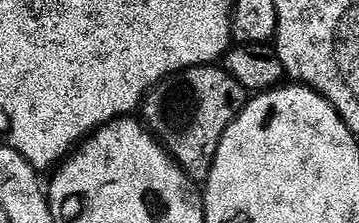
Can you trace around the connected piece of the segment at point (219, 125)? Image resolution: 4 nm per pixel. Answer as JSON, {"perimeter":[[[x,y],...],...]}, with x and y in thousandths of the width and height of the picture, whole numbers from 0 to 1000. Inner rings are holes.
{"perimeter":[[[610,291],[535,300],[529,372],[543,386],[543,426],[560,444],[560,493],[532,587],[521,596],[521,610],[513,610],[507,655],[499,659],[499,700],[485,717],[532,807],[571,812],[588,771],[588,744],[621,628],[621,605],[638,578],[643,547],[688,475],[694,413]],[[607,426],[610,462],[599,448]]]}

